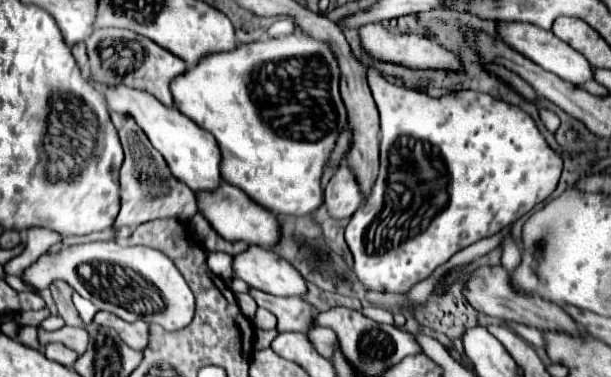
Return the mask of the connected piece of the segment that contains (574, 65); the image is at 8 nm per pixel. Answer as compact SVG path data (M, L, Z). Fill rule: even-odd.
M498 21L496 31L506 45L512 45L512 49L516 49L518 53L528 57L530 61L534 61L542 69L546 69L546 71L550 71L550 73L574 83L574 85L580 85L580 83L592 79L592 65L586 61L586 57L582 57L582 53L578 53L576 49L566 45L562 39L558 39L552 31L544 31L538 25L520 23L520 21Z

